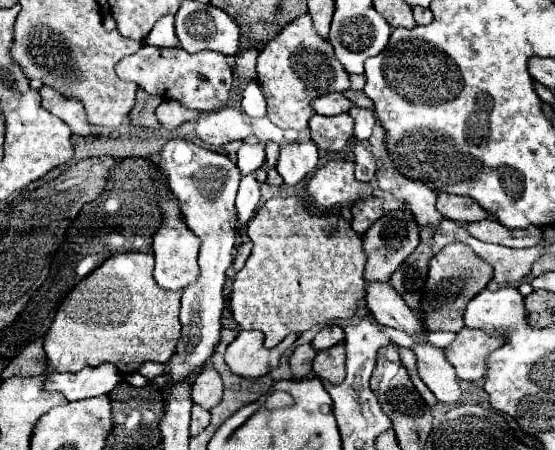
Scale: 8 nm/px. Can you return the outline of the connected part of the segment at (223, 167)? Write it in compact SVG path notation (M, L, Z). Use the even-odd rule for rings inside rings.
M172 139L168 141L160 153L160 165L168 173L168 185L174 197L180 201L180 209L184 215L186 225L190 231L200 239L198 265L200 277L194 285L184 289L182 295L182 309L180 309L180 323L184 333L184 345L176 347L176 353L168 365L168 377L180 381L190 375L192 371L192 323L202 319L202 311L208 309L208 297L214 293L222 293L226 281L226 269L232 265L234 241L236 241L236 213L234 213L234 199L240 183L238 167L222 153L214 153L206 147L200 147L192 141Z

